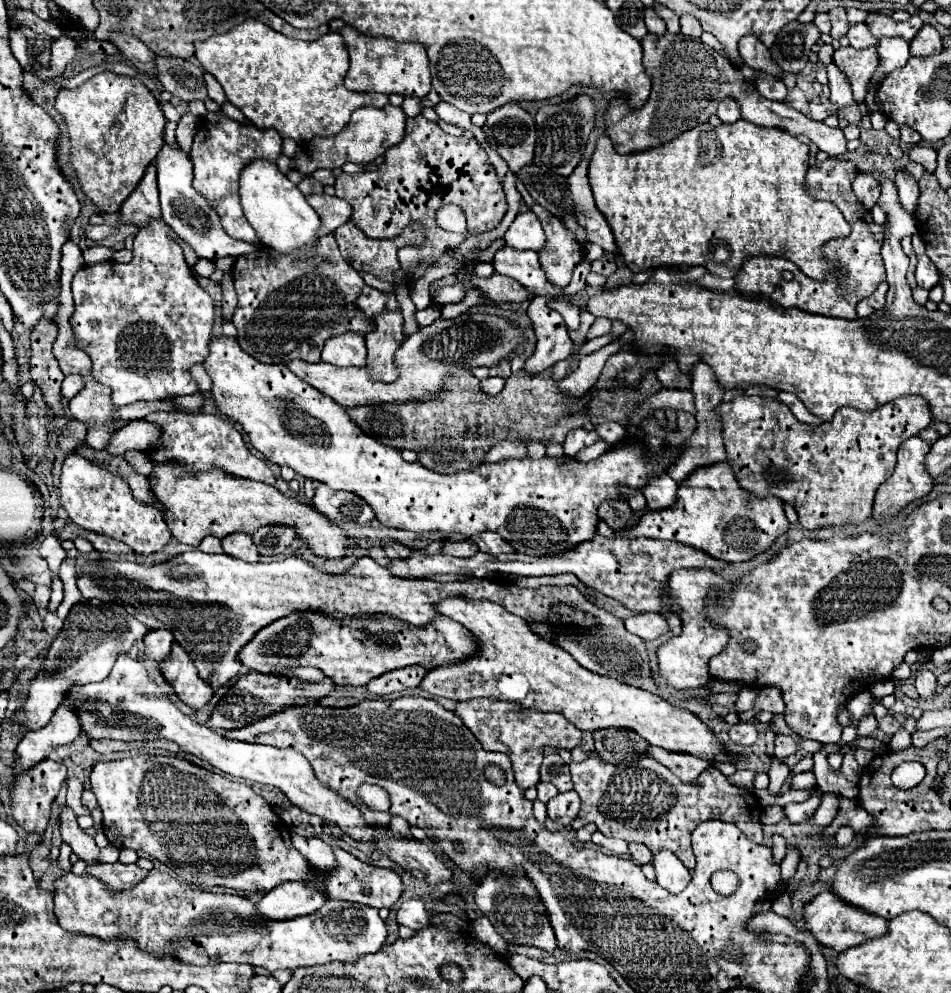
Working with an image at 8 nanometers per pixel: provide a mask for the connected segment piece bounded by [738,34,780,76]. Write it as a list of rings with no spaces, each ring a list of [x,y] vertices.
[[[744,36],[738,44],[740,48],[740,56],[744,58],[744,62],[754,68],[754,70],[760,70],[764,74],[770,74],[770,76],[780,76],[780,68],[776,66],[776,62],[772,60],[768,48],[756,38],[756,36]]]

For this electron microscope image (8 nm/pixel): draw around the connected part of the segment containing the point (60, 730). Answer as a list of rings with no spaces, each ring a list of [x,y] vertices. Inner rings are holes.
[[[60,704],[48,726],[36,732],[26,732],[20,740],[16,752],[20,754],[20,762],[16,764],[16,772],[28,770],[40,760],[44,760],[56,746],[70,744],[82,732],[80,720],[72,706]]]

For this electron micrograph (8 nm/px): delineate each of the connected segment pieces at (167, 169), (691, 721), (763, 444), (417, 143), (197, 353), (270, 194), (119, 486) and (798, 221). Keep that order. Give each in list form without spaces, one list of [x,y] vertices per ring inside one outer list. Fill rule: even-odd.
[[[168,146],[160,150],[156,156],[158,170],[158,188],[160,188],[160,204],[162,204],[162,220],[186,242],[194,248],[194,252],[202,258],[222,258],[232,256],[238,258],[242,254],[250,254],[256,250],[256,244],[232,240],[222,228],[218,214],[208,206],[208,202],[192,188],[192,162],[190,156],[180,146]]]
[[[450,596],[436,604],[436,610],[466,626],[480,640],[480,650],[474,658],[460,664],[448,664],[428,672],[422,678],[420,688],[434,696],[458,702],[492,696],[496,700],[516,702],[542,712],[560,712],[584,732],[628,728],[640,734],[648,744],[660,746],[668,752],[684,752],[708,762],[738,760],[738,756],[732,756],[722,740],[686,708],[582,668],[568,652],[536,636],[524,618],[506,612],[498,604]]]
[[[736,396],[732,402],[724,402],[716,408],[724,422],[724,444],[728,450],[728,464],[732,466],[740,486],[756,496],[776,496],[792,504],[800,516],[800,524],[806,530],[820,530],[836,524],[862,524],[870,518],[874,494],[878,486],[896,468],[898,446],[916,436],[920,430],[930,426],[930,408],[920,396],[904,396],[894,402],[876,408],[874,412],[862,412],[856,408],[840,408],[832,422],[822,422],[820,426],[808,426],[800,420],[792,420],[792,412],[786,404],[776,398],[760,396]]]
[[[418,114],[406,120],[402,142],[388,148],[384,158],[384,164],[380,164],[374,172],[342,174],[336,178],[334,188],[338,198],[350,202],[352,222],[358,224],[368,238],[394,238],[414,222],[424,226],[424,242],[400,248],[398,252],[402,270],[410,282],[424,276],[428,266],[432,266],[448,246],[458,246],[466,240],[466,234],[446,232],[436,224],[434,214],[442,204],[454,202],[464,208],[468,234],[484,234],[502,222],[508,208],[506,196],[486,150],[476,138],[450,136],[436,122]]]
[[[150,220],[148,226],[140,228],[140,234],[134,238],[134,258],[124,266],[118,264],[114,260],[108,262],[100,262],[100,264],[90,264],[90,266],[82,266],[74,278],[72,278],[72,294],[74,294],[74,314],[70,318],[70,326],[74,330],[74,344],[84,350],[90,358],[92,358],[92,376],[96,382],[110,386],[112,388],[112,404],[114,406],[126,406],[132,404],[136,400],[146,400],[146,402],[154,402],[154,400],[166,400],[166,398],[176,398],[176,396],[186,396],[186,394],[194,394],[198,392],[198,384],[192,380],[190,376],[190,368],[194,364],[202,364],[204,358],[208,356],[208,344],[212,340],[212,326],[214,326],[214,316],[216,316],[216,304],[210,298],[210,294],[200,288],[200,284],[196,282],[196,278],[192,276],[190,266],[184,260],[182,248],[168,236],[170,228],[160,222],[160,220]]]
[[[254,160],[240,174],[240,202],[244,214],[252,228],[256,230],[262,244],[274,248],[280,254],[294,250],[304,252],[306,244],[316,240],[316,230],[320,228],[320,218],[312,206],[306,204],[304,194],[292,184],[274,162]]]
[[[71,453],[63,464],[60,492],[62,492],[62,504],[74,524],[78,524],[88,532],[120,540],[128,544],[136,554],[148,556],[160,552],[172,538],[162,514],[154,508],[138,504],[124,478],[95,466],[76,453]]]
[[[738,120],[734,124],[720,124],[718,128],[712,128],[706,122],[706,124],[700,124],[700,126],[684,132],[684,136],[678,136],[676,140],[672,140],[660,148],[652,148],[646,152],[636,152],[636,154],[628,154],[628,156],[616,154],[610,138],[604,134],[604,136],[600,136],[596,150],[592,154],[588,176],[590,176],[590,186],[594,192],[596,206],[604,214],[604,218],[608,220],[608,224],[614,232],[616,244],[618,244],[618,252],[624,254],[624,262],[634,274],[654,270],[660,266],[704,266],[712,276],[734,278],[736,272],[742,268],[742,262],[748,256],[778,256],[778,258],[786,258],[786,260],[794,262],[808,278],[820,282],[820,280],[826,280],[828,274],[834,274],[834,276],[842,274],[842,270],[838,266],[830,264],[824,258],[822,246],[834,238],[846,238],[850,234],[850,224],[844,220],[844,216],[836,204],[814,200],[806,194],[806,188],[804,188],[806,170],[808,170],[808,144],[802,144],[800,140],[796,140],[794,136],[790,136],[784,130],[762,128],[762,126],[748,124],[746,120]]]

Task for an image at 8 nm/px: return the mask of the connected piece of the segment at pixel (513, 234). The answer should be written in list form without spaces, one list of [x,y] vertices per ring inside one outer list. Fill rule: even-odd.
[[[526,210],[526,212],[520,212],[514,218],[514,222],[510,224],[504,240],[506,240],[508,246],[512,246],[516,250],[538,252],[544,246],[546,236],[544,236],[544,230],[542,230],[536,214],[532,210]]]

